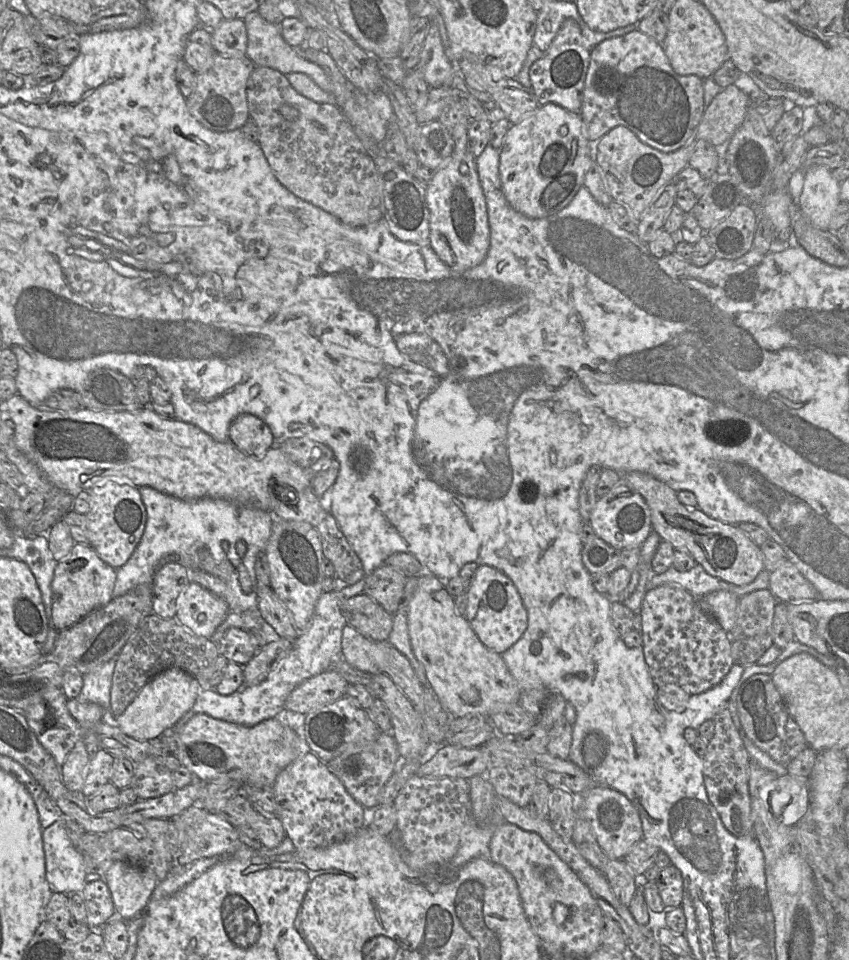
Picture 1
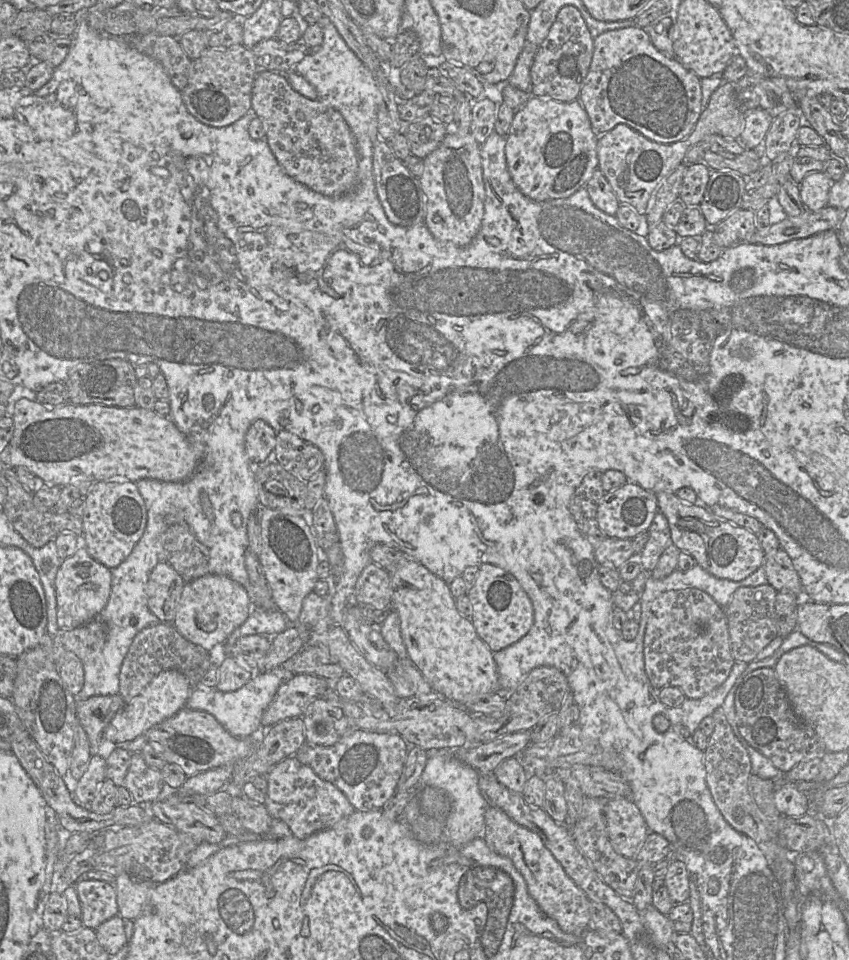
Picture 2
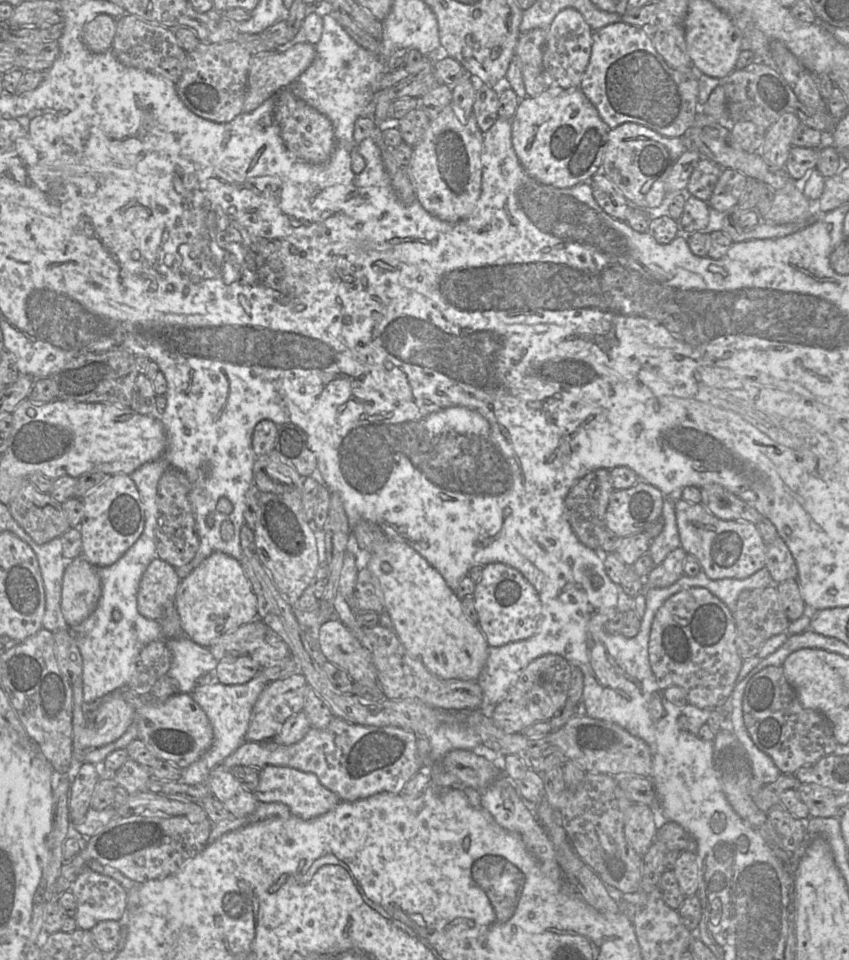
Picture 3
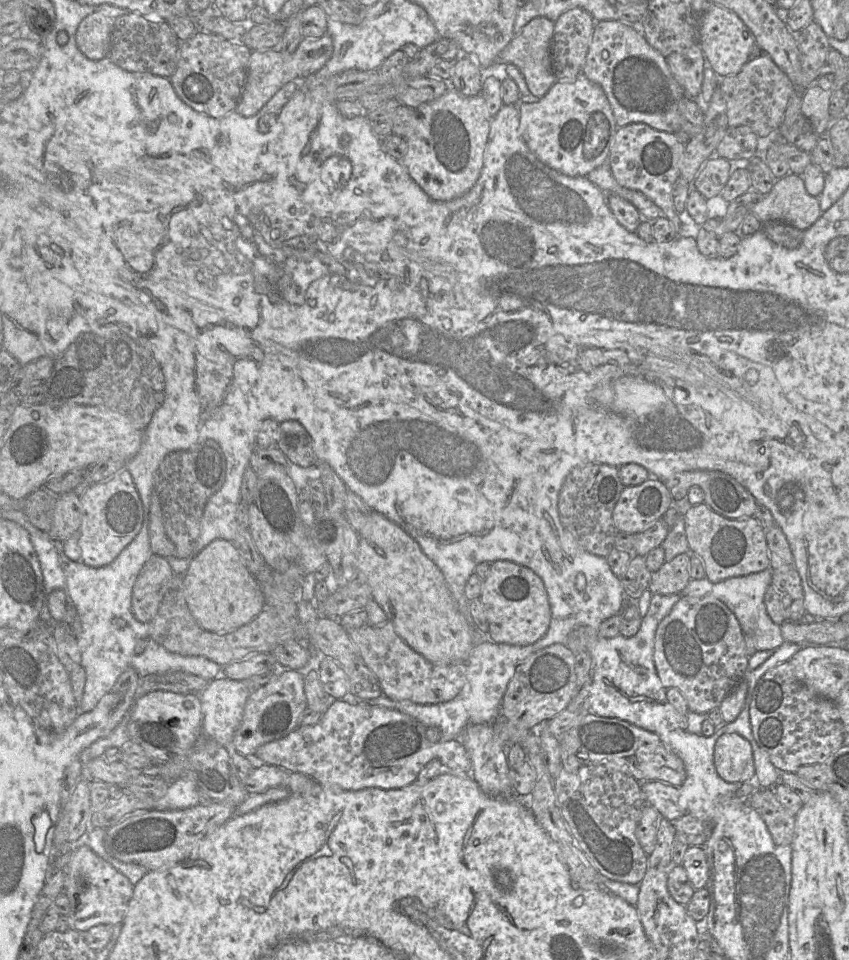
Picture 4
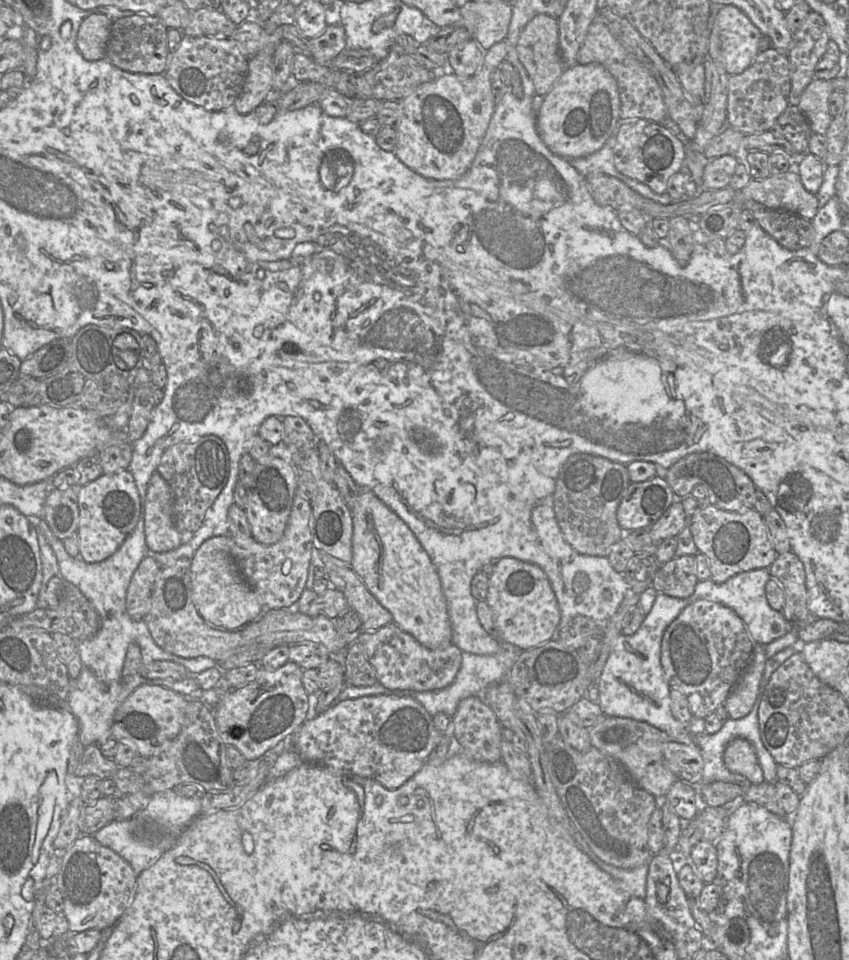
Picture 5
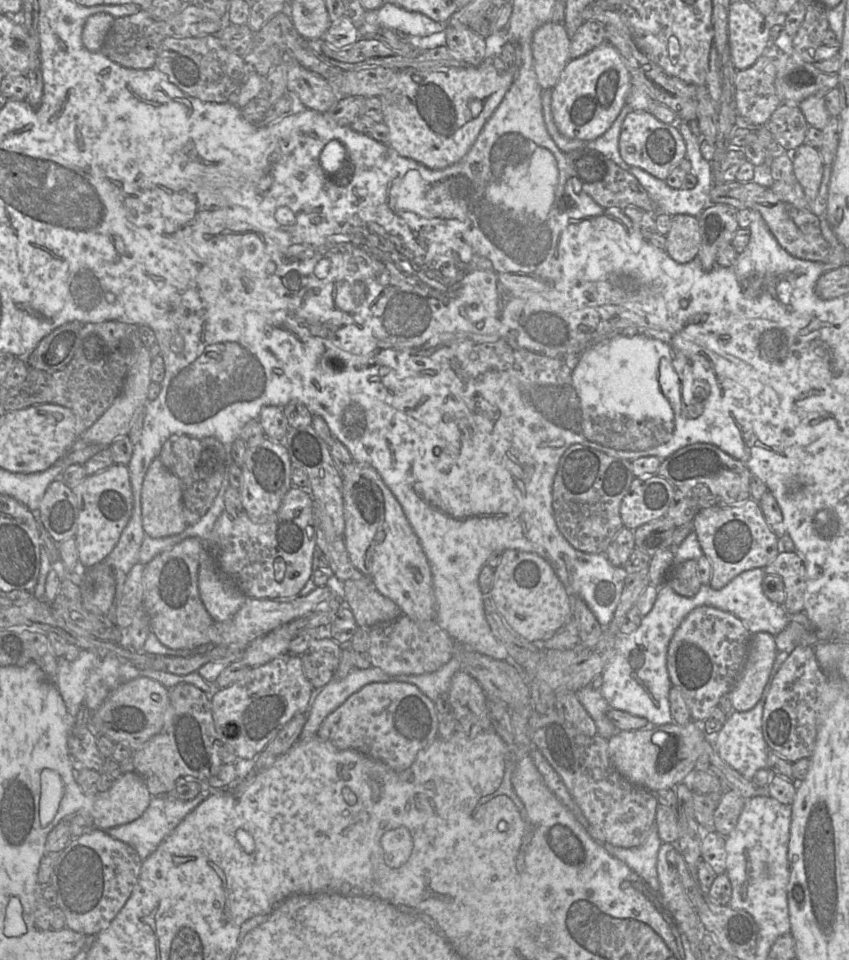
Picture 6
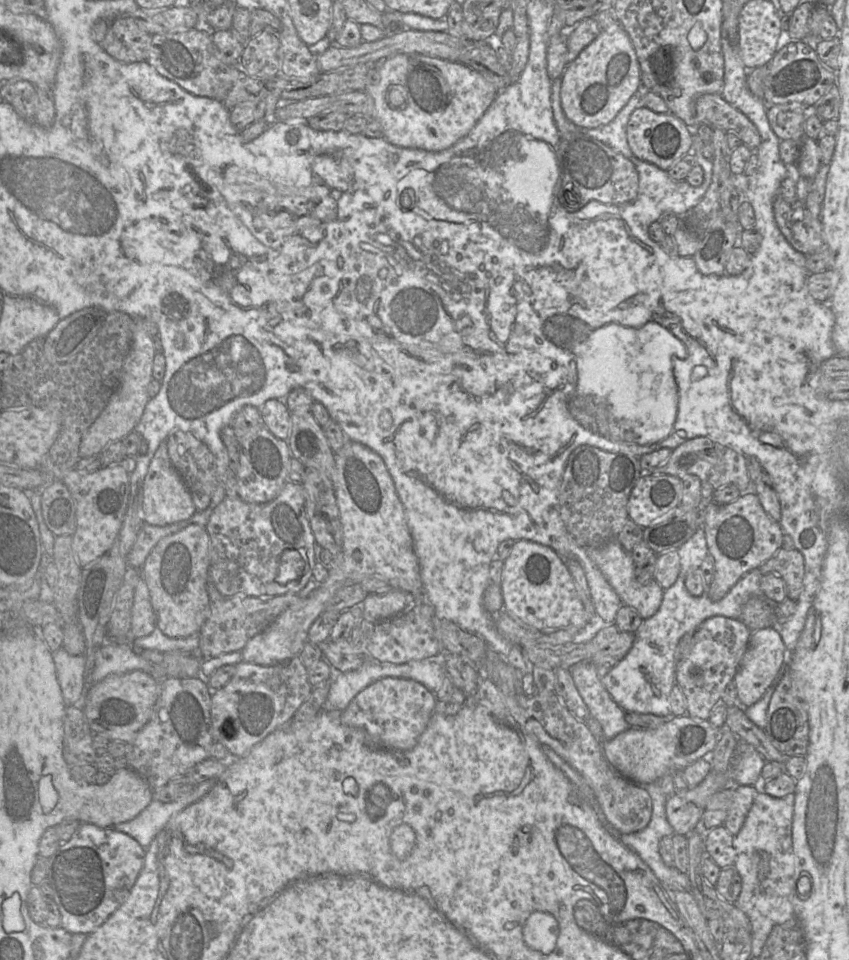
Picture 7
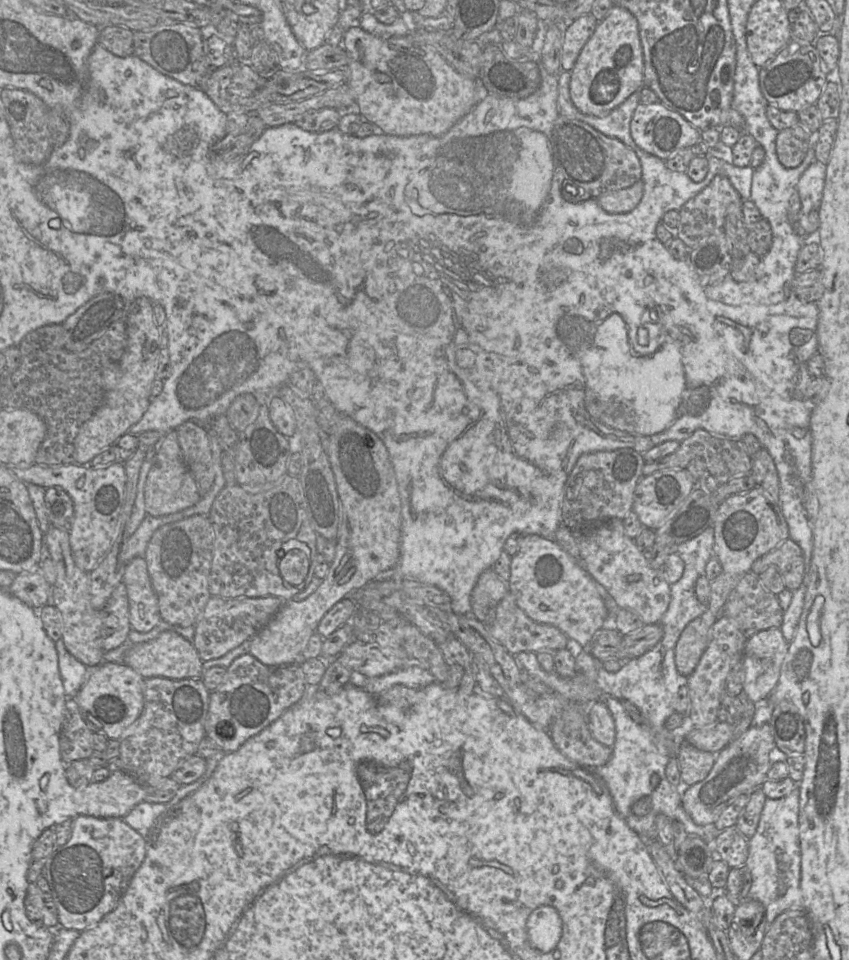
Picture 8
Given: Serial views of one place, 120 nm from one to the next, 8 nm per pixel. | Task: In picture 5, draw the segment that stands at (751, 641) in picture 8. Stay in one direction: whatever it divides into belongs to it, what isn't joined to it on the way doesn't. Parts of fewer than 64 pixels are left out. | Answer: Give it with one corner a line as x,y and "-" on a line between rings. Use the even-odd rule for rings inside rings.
754,644
748,666
724,702
729,718
741,719
752,710
759,693
766,661
765,645

